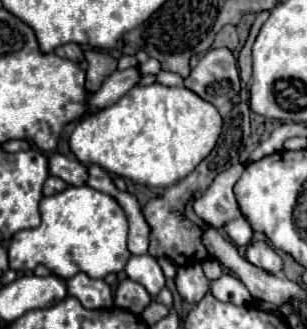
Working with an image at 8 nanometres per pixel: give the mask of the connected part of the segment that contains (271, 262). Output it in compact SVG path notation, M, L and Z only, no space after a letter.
M263 241L251 243L251 245L247 247L245 259L247 259L251 265L255 265L255 267L259 267L259 269L271 273L271 275L277 275L277 273L281 273L281 269L283 269L281 257L275 253L275 249L273 249L271 245L267 245L267 243L263 243Z

